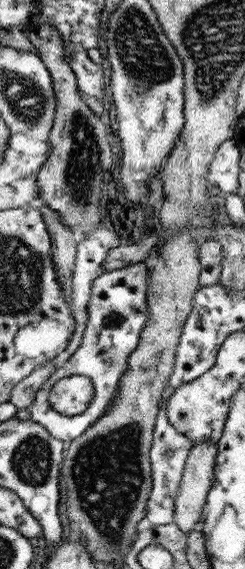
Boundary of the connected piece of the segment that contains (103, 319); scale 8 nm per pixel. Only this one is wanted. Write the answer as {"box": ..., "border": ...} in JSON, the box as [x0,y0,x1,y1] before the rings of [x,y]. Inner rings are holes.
{"box":[28,262,150,444],"border":[[[142,262],[104,272],[94,280],[92,298],[89,302],[89,322],[77,341],[75,353],[55,370],[28,408],[31,420],[45,426],[54,438],[62,439],[68,444],[72,440],[77,440],[89,426],[104,416],[106,409],[113,404],[113,398],[120,390],[120,380],[128,369],[130,353],[140,345],[141,330],[150,319],[147,276],[149,276],[147,266]],[[75,374],[90,377],[94,396],[82,414],[64,416],[52,408],[49,401],[50,388],[56,380]]]}

